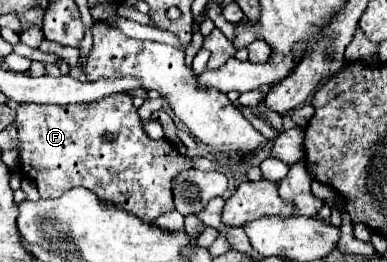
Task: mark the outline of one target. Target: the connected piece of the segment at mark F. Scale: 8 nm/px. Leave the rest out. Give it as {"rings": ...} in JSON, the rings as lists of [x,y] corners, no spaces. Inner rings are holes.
{"rings":[[[116,93],[94,103],[78,103],[78,105],[36,105],[24,103],[16,111],[16,123],[20,131],[20,147],[18,153],[22,157],[22,173],[38,185],[40,197],[52,199],[60,197],[72,187],[86,187],[94,191],[100,199],[108,199],[118,203],[120,207],[140,215],[146,223],[156,221],[162,213],[174,209],[172,203],[172,177],[180,171],[190,169],[190,157],[182,157],[178,149],[166,139],[150,139],[142,129],[142,121],[132,105],[132,95]],[[104,133],[116,133],[114,141],[104,141]]]}

